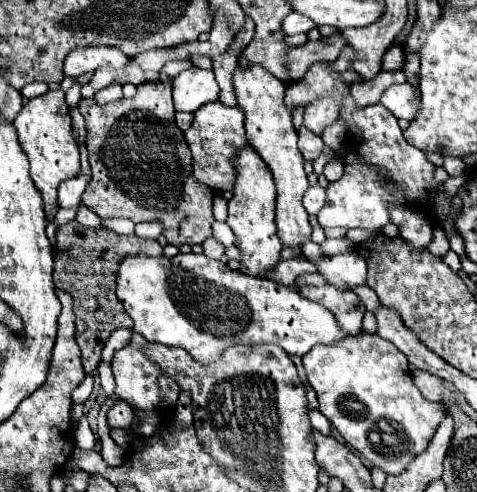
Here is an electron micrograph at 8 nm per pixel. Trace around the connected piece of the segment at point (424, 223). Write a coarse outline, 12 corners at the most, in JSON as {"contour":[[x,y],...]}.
{"contour":[[390,209],[390,219],[412,249],[426,249],[432,225],[422,213]]}

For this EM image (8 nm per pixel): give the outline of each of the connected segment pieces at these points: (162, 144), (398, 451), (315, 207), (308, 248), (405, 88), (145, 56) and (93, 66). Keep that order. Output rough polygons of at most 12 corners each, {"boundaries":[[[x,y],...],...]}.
{"boundaries":[[[172,79],[104,107],[80,99],[98,217],[212,235]],[[378,335],[302,357],[320,413],[386,475],[426,449],[444,405]],[[314,185],[304,195],[308,215],[318,215],[324,205],[324,189]],[[304,243],[302,253],[308,261],[318,263],[326,259],[322,247],[312,243]],[[410,83],[392,85],[380,103],[396,117],[412,121],[416,91]],[[166,49],[132,57],[142,71],[160,71],[172,57]],[[84,47],[66,57],[66,75],[100,67],[124,67],[130,59],[116,47]]]}

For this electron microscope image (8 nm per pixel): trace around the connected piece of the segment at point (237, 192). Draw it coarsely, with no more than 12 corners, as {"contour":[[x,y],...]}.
{"contour":[[252,147],[234,157],[226,223],[240,271],[254,277],[280,261],[276,185]]}

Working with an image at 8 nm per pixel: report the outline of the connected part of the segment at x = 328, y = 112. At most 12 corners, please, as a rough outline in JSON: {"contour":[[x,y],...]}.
{"contour":[[338,97],[308,105],[306,129],[314,135],[338,119]]}

